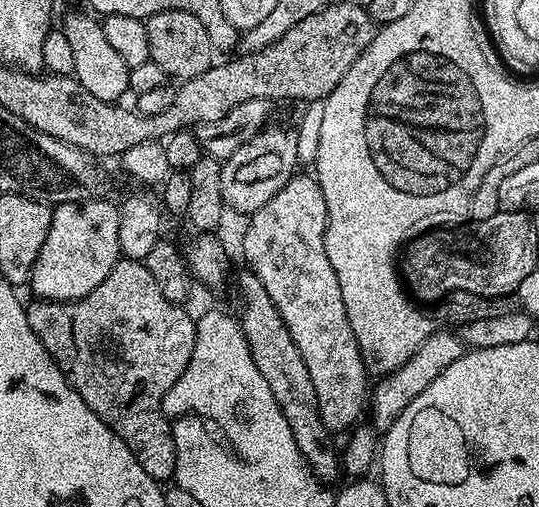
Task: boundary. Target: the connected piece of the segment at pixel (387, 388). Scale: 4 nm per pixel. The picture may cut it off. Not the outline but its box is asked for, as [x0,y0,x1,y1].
[372,328,466,432]

